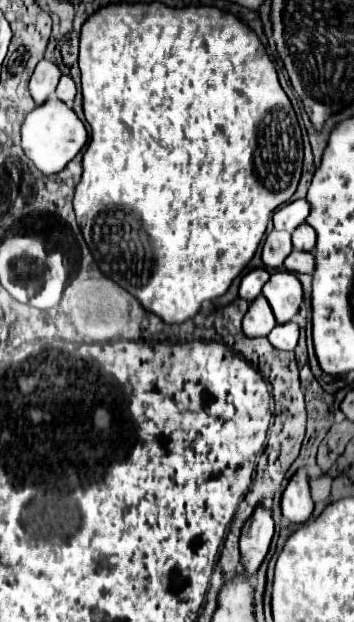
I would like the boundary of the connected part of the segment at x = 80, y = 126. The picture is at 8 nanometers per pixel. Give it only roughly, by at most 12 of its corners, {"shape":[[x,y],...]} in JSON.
{"shape":[[57,96],[21,124],[21,148],[45,176],[87,142],[85,124]]}

